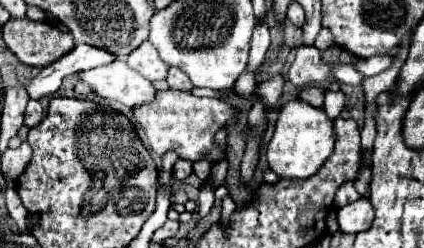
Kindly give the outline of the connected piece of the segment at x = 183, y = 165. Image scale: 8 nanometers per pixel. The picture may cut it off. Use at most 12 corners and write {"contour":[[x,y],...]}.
{"contour":[[177,159],[175,179],[183,181],[193,171],[193,161]]}

